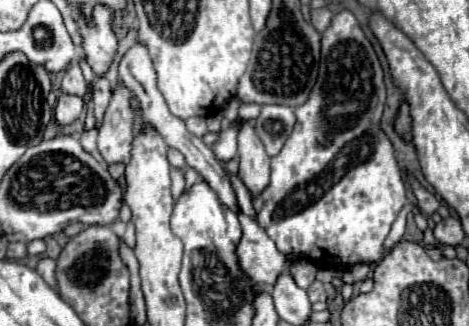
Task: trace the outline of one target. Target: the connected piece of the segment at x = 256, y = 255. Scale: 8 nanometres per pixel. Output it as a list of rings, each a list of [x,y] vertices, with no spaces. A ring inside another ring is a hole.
[[[240,213],[242,239],[238,243],[236,255],[240,269],[250,277],[250,281],[260,285],[274,285],[276,277],[288,265],[288,259],[276,249],[274,241],[266,231],[248,215]]]

